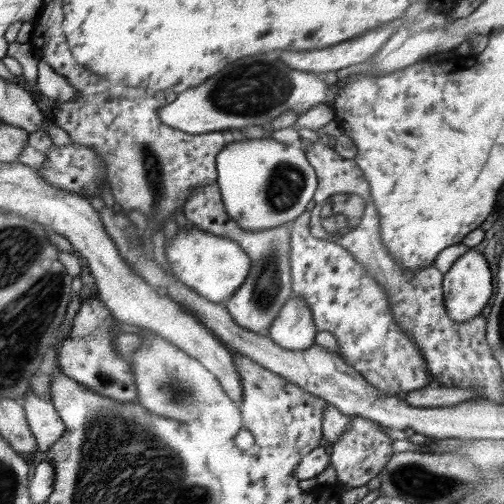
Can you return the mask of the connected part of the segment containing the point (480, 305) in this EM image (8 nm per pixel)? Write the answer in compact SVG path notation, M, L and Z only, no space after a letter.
M470 248L460 256L446 273L443 274L443 302L446 314L454 322L466 322L481 314L490 296L494 294L492 272L486 258L480 254L478 248Z

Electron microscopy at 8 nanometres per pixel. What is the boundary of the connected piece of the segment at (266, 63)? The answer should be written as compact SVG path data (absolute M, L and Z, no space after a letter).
M278 50L268 54L248 56L226 65L194 88L177 94L176 98L158 109L160 122L188 134L204 134L244 126L263 126L271 123L286 109L301 114L318 104L330 104L338 94L338 82L327 84L319 74L300 72L280 64Z

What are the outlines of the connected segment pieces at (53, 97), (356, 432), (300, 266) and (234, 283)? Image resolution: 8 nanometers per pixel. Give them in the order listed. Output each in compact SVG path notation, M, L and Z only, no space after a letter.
M44 60L38 62L38 77L36 77L36 86L39 97L51 100L52 103L70 102L78 97L78 92L68 80L60 76L51 66L48 66Z
M350 416L347 428L332 443L331 464L337 474L338 483L347 488L364 486L380 473L395 453L392 449L395 434L385 430L376 422L361 416Z
M306 209L292 223L286 223L286 228L290 232L293 296L300 296L308 304L317 332L330 332L338 342L339 358L387 396L436 386L422 351L394 320L384 289L344 247L312 236L310 216Z
M197 227L190 230L179 229L171 242L166 244L164 251L173 276L195 294L214 304L224 304L225 300L242 286L252 268L252 259L237 242L212 235Z

